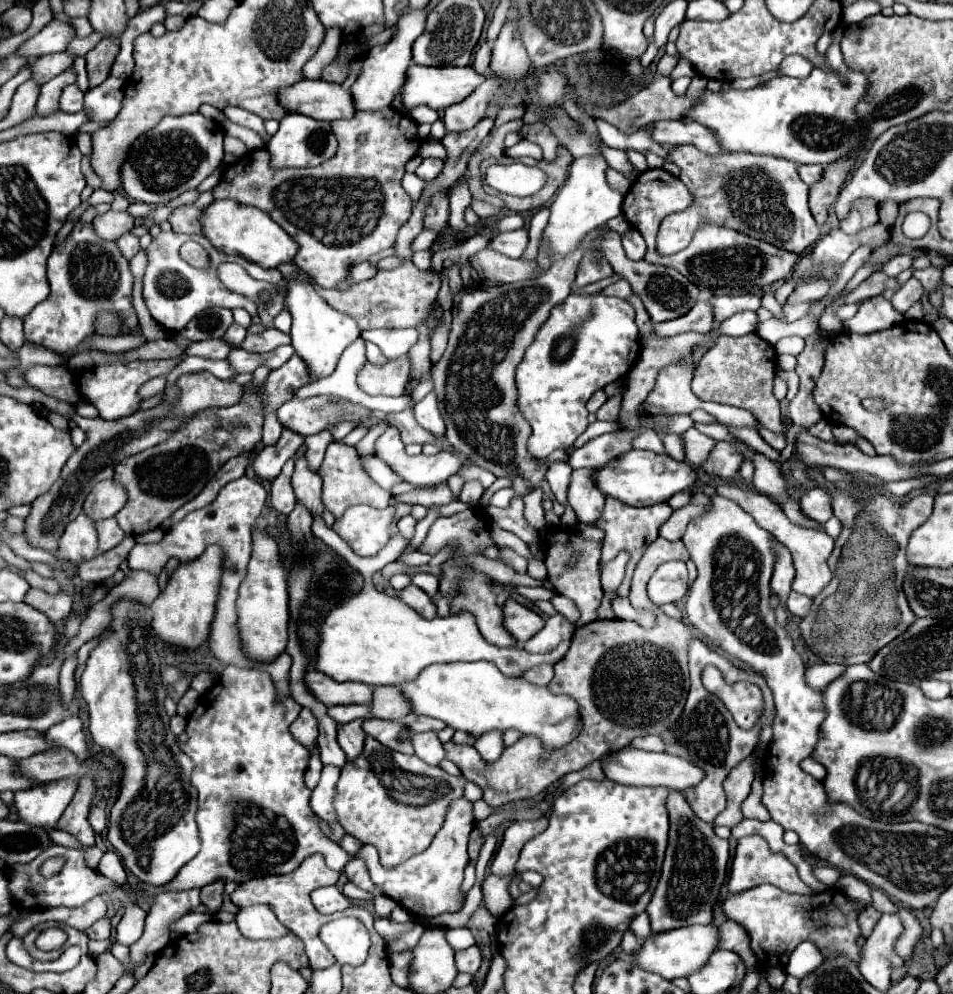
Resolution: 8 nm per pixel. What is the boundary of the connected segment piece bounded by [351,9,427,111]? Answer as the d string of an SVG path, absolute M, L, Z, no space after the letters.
M409 11L405 15L399 17L397 23L397 33L393 35L391 41L387 41L385 45L377 45L371 47L367 57L363 59L363 67L361 73L357 77L357 81L351 87L351 95L353 95L353 105L357 111L365 111L365 109L381 109L383 105L391 105L397 91L403 87L403 77L407 67L411 65L411 45L415 43L415 39L423 33L425 29L425 17L427 11Z

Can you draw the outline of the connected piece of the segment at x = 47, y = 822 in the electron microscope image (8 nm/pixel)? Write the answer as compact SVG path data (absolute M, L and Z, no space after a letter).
M65 777L25 791L15 791L15 807L21 821L53 829L65 807L75 795L79 777Z

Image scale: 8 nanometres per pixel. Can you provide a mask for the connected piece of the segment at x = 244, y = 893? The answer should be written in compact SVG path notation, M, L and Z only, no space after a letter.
M311 855L289 875L263 875L263 877L253 877L253 879L247 879L247 881L239 883L235 887L235 891L231 893L231 901L237 907L247 907L247 905L255 905L255 903L271 905L277 919L305 943L305 953L309 957L309 965L311 967L331 967L335 963L335 957L327 951L327 947L319 939L319 929L321 929L321 925L325 925L333 919L339 919L339 917L321 915L313 907L309 895L311 895L313 889L335 885L339 877L340 873L327 869L323 855Z

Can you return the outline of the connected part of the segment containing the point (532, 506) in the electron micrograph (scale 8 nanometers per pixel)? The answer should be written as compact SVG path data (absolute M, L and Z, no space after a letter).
M535 489L535 491L531 491L529 495L523 497L523 501L525 501L525 517L527 517L529 525L533 525L535 529L545 527L541 497L543 497L543 491L541 489Z

